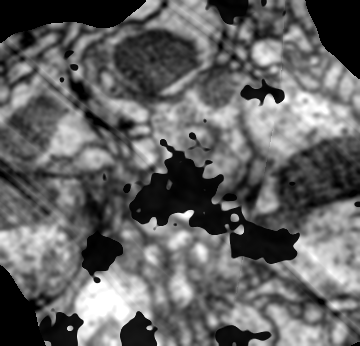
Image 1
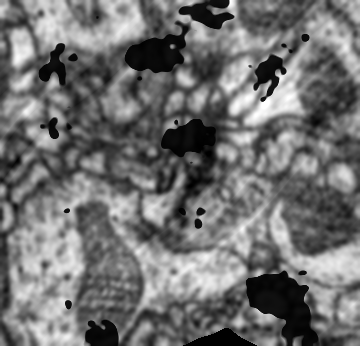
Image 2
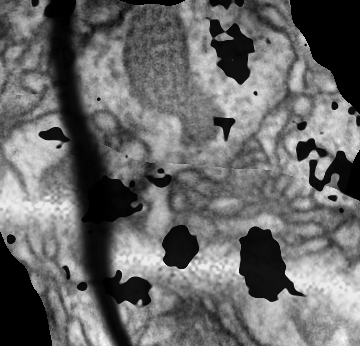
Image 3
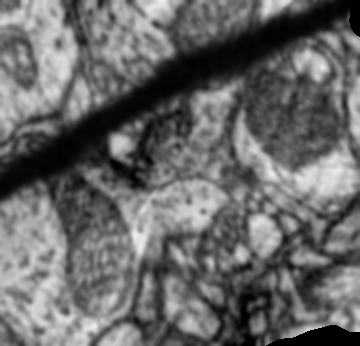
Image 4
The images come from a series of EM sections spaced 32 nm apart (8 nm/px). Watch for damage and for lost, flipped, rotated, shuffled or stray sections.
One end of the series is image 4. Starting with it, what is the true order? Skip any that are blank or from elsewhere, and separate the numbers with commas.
4, 2, 3, 1

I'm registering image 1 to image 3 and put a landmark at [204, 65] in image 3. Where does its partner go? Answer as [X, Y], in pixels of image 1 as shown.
[332, 219]

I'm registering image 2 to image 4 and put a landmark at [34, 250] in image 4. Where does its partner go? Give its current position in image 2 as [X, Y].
[52, 269]

